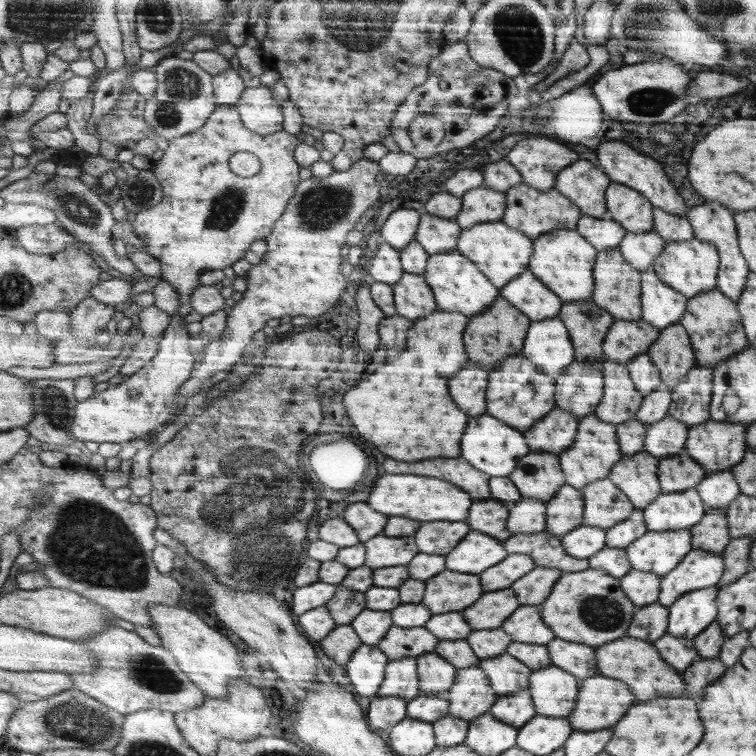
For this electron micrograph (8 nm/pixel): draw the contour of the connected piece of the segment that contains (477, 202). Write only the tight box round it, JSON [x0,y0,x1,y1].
[455,185,506,229]

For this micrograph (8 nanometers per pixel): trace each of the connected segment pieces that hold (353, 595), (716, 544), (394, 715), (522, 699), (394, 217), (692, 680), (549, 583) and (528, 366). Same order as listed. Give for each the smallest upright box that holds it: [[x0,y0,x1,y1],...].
[[325,586,366,626],[689,510,732,553],[368,697,406,731],[489,690,535,728],[379,208,421,251],[682,657,726,700],[512,566,562,606],[487,354,555,433]]

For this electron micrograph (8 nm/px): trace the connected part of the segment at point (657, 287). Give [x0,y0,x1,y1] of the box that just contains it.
[642,267,688,330]

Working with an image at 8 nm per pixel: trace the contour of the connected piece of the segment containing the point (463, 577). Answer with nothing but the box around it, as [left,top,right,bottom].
[422,570,482,614]

